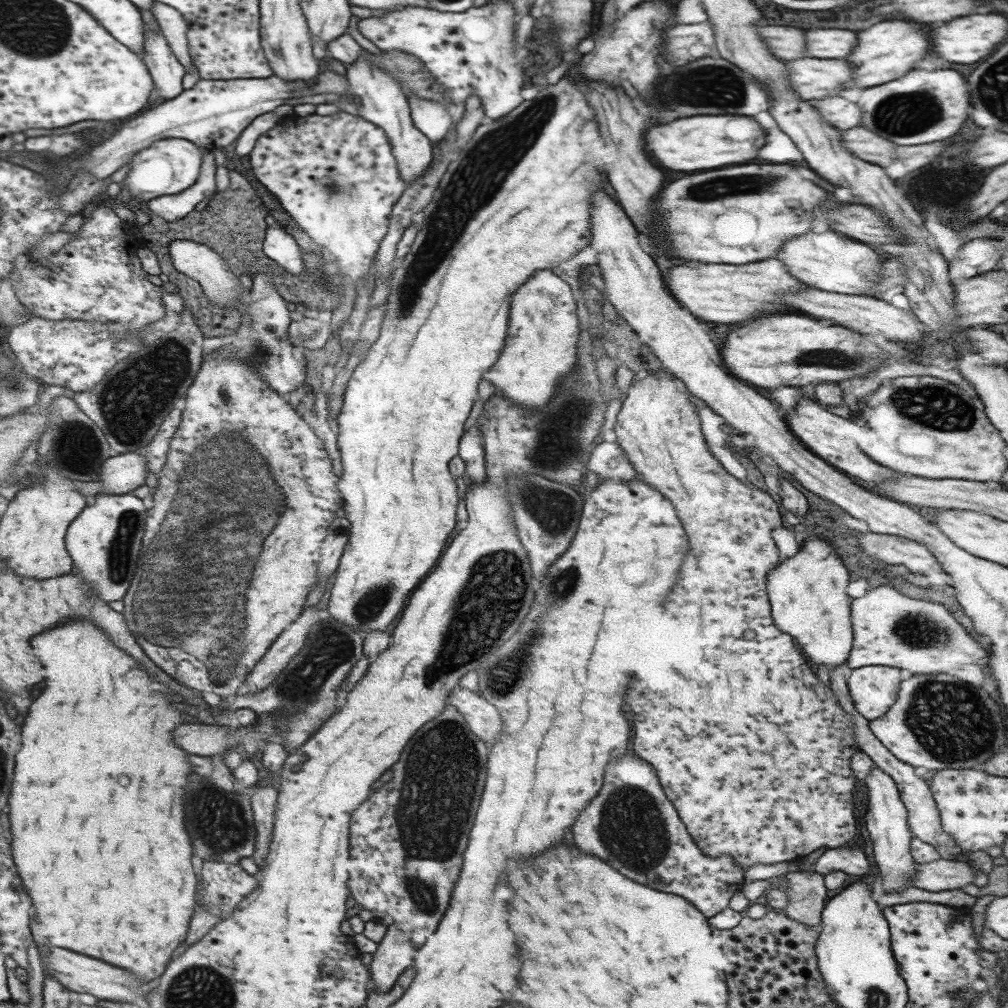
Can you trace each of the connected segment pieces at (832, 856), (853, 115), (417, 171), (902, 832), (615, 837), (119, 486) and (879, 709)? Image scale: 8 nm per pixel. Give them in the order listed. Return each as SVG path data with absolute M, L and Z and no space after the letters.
M856 847L828 849L828 852L824 852L812 866L814 866L815 873L824 876L834 870L842 870L846 874L856 876L864 876L864 874L872 872L870 860L860 848Z
M840 95L822 98L822 100L810 100L810 104L814 104L814 108L822 112L822 118L829 121L834 128L846 130L856 125L862 126L860 106Z
M368 56L348 65L345 75L348 78L347 96L360 103L358 116L385 129L386 136L393 144L393 152L397 158L402 178L407 185L414 182L414 179L426 172L428 164L432 162L432 144L425 133L413 123L406 92L390 74L386 74L382 68L372 64Z
M874 767L866 777L868 788L868 811L864 816L868 834L873 842L873 854L878 872L882 876L882 891L890 893L899 892L913 885L914 874L918 872L918 862L914 862L910 854L910 841L912 830L908 824L908 809L902 800L900 788L889 773L881 768Z
M626 754L622 756L622 760L614 760L614 764L610 764L602 796L598 796L598 800L594 800L590 808L586 808L586 816L582 816L578 824L574 824L572 836L578 848L598 856L600 860L606 860L606 864L614 864L614 868L618 868L618 872L626 872L630 880L638 880L640 884L658 889L658 892L683 896L710 918L729 907L732 895L744 880L742 865L733 856L712 857L704 854L684 828L672 802L664 796L654 768L636 756Z
M138 450L112 457L104 463L100 473L99 481L104 487L102 493L136 493L136 490L146 485L148 472L148 458Z
M865 666L849 671L847 686L858 717L868 722L894 706L900 688L900 668Z

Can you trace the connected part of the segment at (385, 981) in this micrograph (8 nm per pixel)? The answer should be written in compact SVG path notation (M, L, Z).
M387 927L386 934L372 953L370 972L373 973L375 992L388 992L406 970L413 966L417 946L402 928Z

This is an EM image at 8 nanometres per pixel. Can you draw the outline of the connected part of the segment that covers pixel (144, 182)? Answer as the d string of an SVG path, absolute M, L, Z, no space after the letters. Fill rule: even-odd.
M174 137L158 139L134 157L130 174L122 184L130 190L136 203L151 201L160 196L178 194L192 188L202 175L202 167L204 167L203 148L194 141Z

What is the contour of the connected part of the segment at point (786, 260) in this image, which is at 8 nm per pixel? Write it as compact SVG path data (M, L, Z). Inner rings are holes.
M827 231L822 234L810 232L810 236L798 236L798 240L790 240L786 248L782 248L782 256L776 256L808 286L826 288L828 292L840 294L864 294L872 296L872 286L880 279L880 256L866 244L854 242L854 239L838 236L836 232Z

